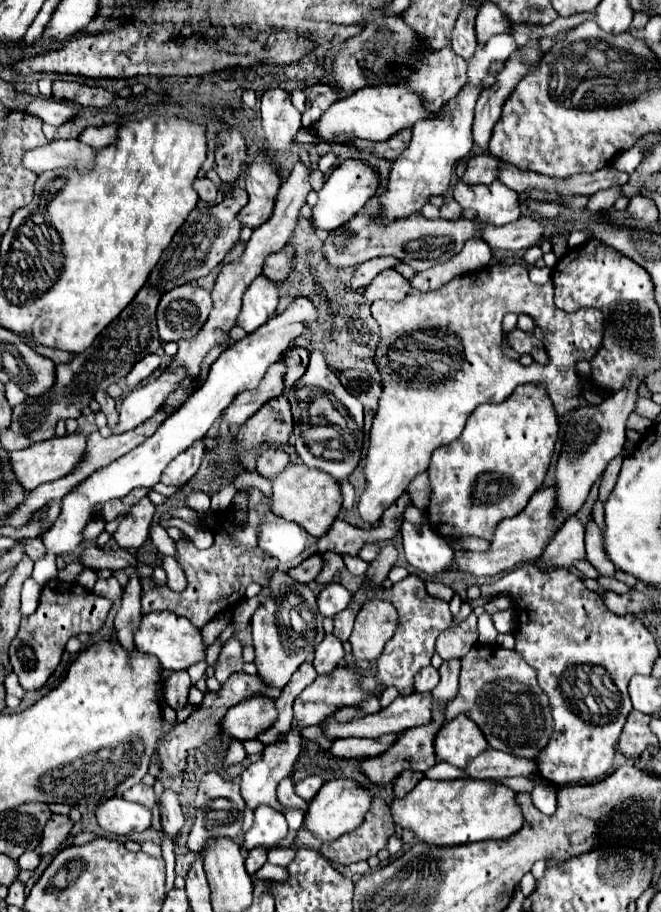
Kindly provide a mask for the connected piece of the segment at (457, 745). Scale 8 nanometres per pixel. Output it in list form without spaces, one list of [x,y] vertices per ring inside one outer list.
[[[456,716],[446,722],[434,740],[434,750],[438,760],[444,760],[456,768],[466,768],[472,758],[486,750],[486,740],[480,728],[472,724],[466,716]]]

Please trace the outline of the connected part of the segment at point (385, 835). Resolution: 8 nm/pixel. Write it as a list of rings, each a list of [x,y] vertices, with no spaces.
[[[374,796],[364,822],[356,830],[334,840],[332,844],[322,844],[320,852],[328,860],[346,866],[378,854],[394,832],[396,830],[388,812],[388,804],[380,796]]]

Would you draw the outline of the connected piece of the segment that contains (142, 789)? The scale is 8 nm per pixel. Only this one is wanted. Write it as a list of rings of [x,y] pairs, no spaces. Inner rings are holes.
[[[136,784],[132,786],[130,790],[124,792],[124,798],[126,800],[132,800],[132,802],[140,802],[144,806],[154,806],[156,804],[156,794],[154,794],[154,788],[152,786],[146,786],[146,784]]]

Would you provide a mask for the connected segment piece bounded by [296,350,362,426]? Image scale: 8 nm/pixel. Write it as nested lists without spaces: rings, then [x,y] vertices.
[[[314,350],[310,354],[308,372],[304,374],[304,378],[300,378],[296,382],[296,388],[302,388],[302,386],[320,388],[320,390],[332,394],[342,406],[348,408],[348,412],[350,412],[350,416],[357,426],[362,426],[362,404],[352,394],[348,394],[346,388],[340,384],[338,376],[332,372],[332,368],[326,362],[326,352],[324,350]]]

